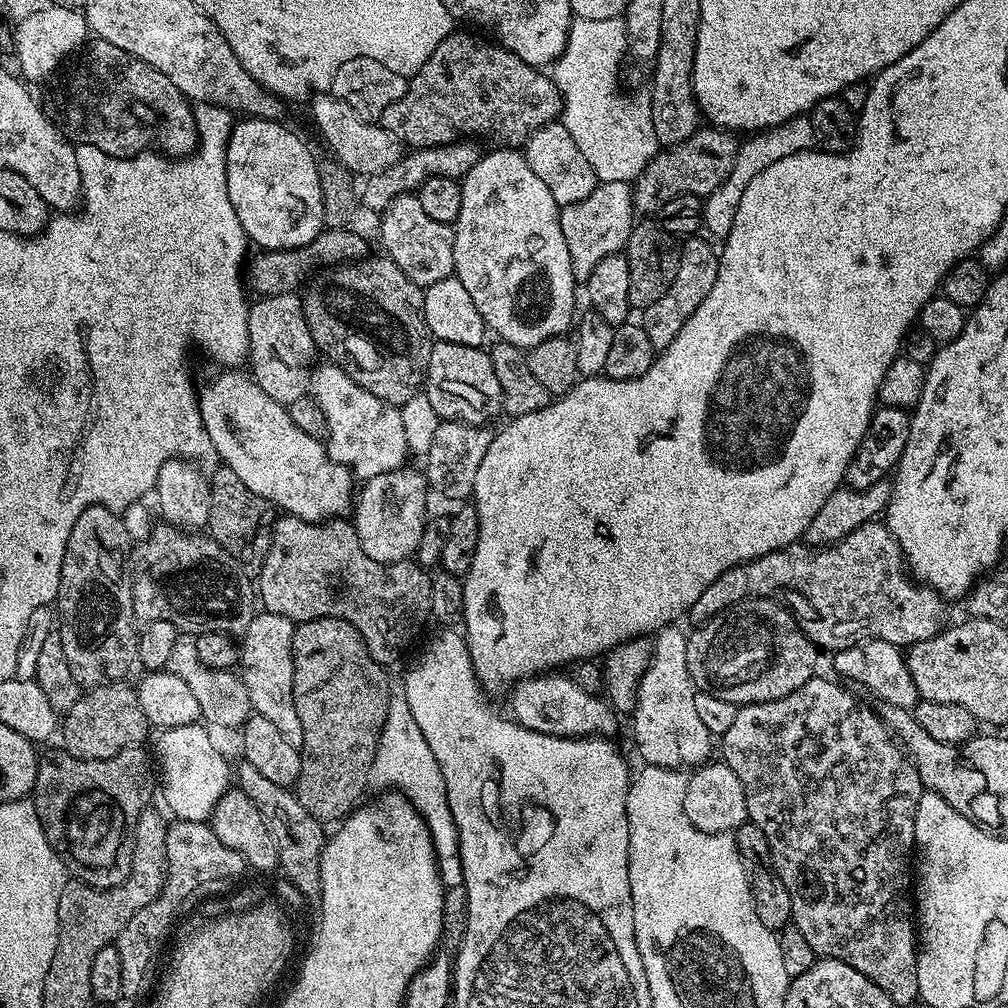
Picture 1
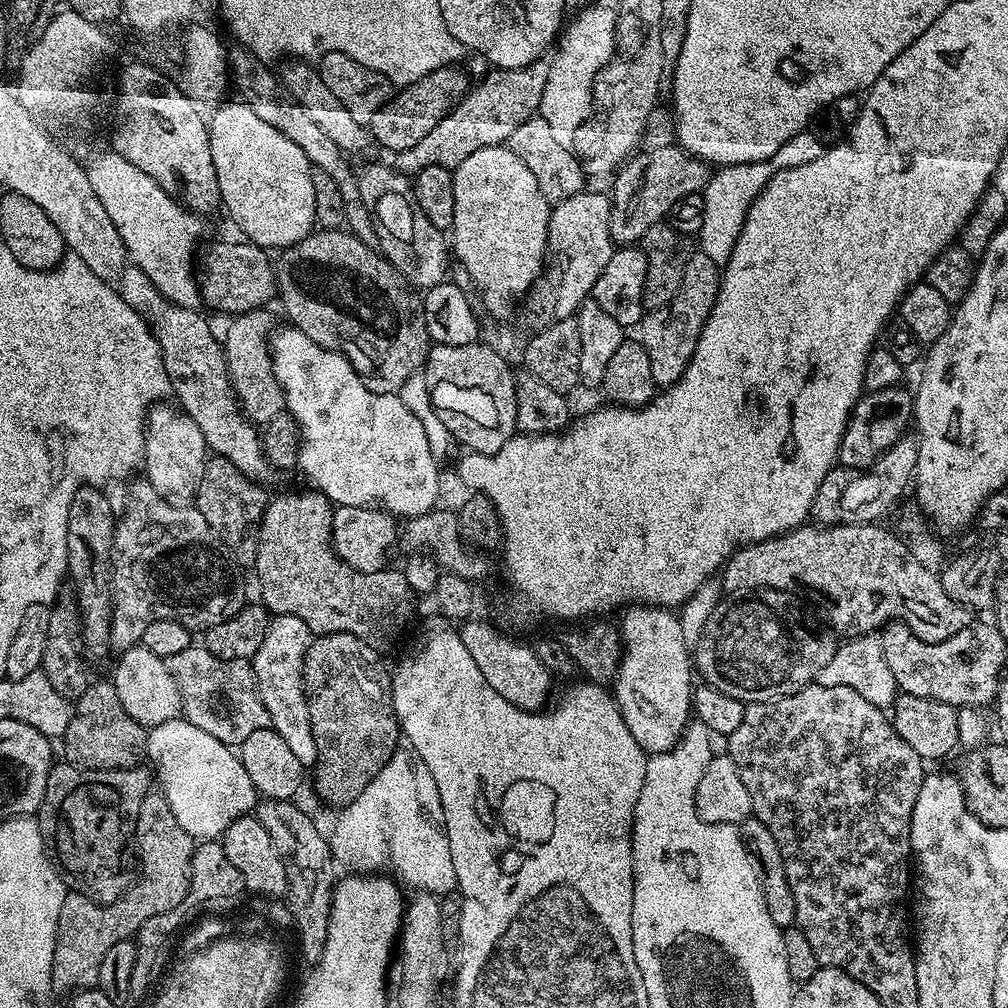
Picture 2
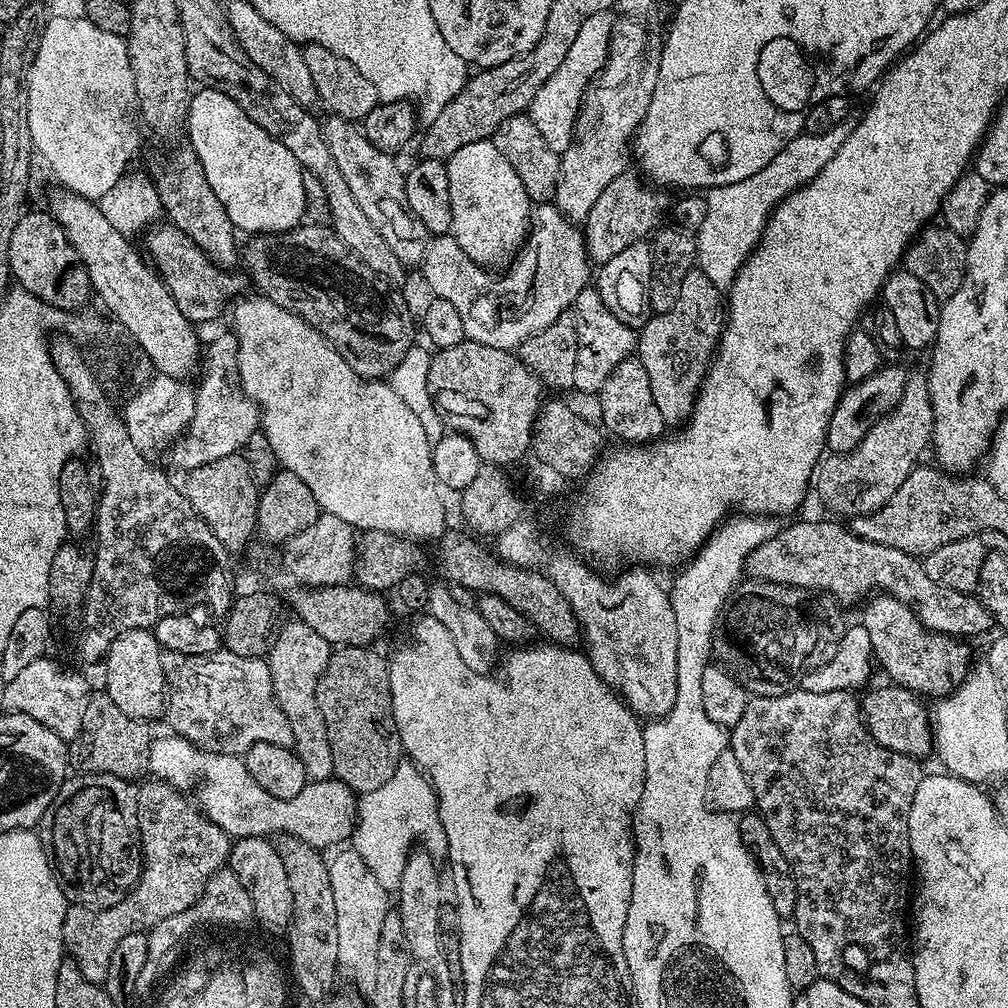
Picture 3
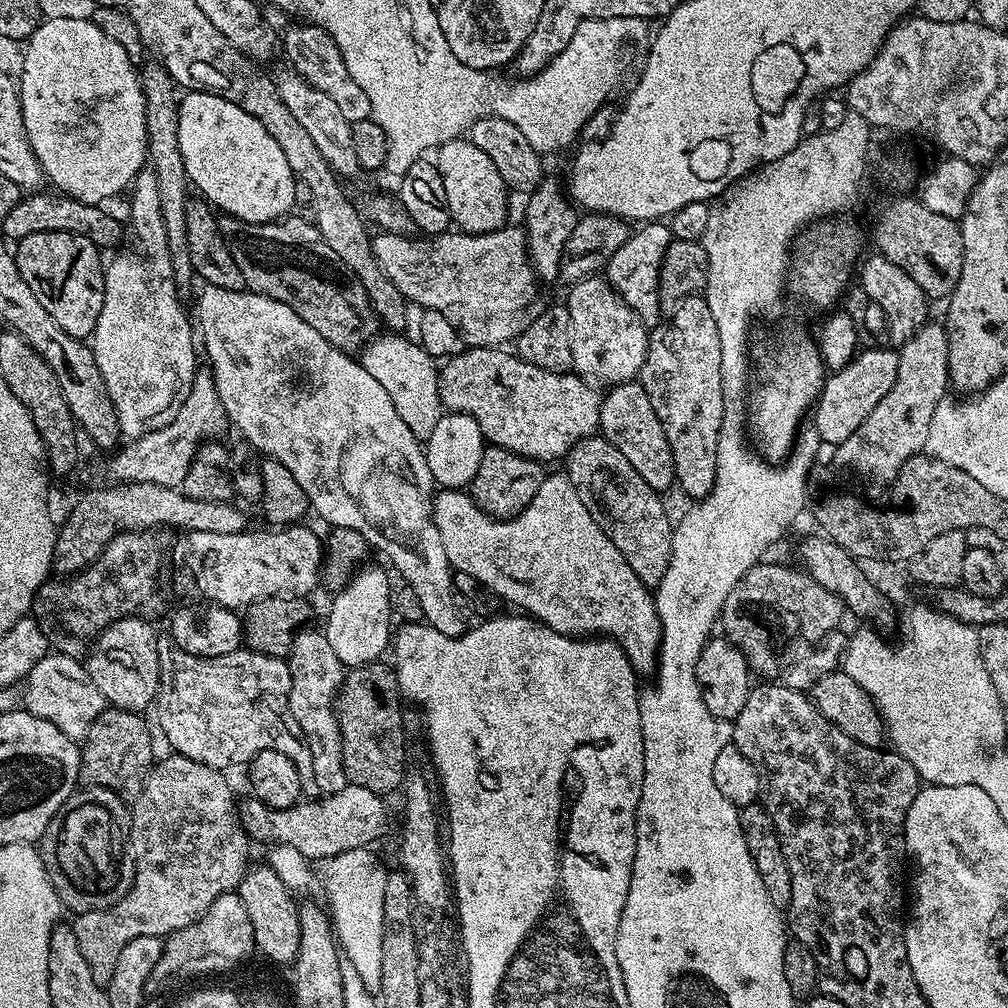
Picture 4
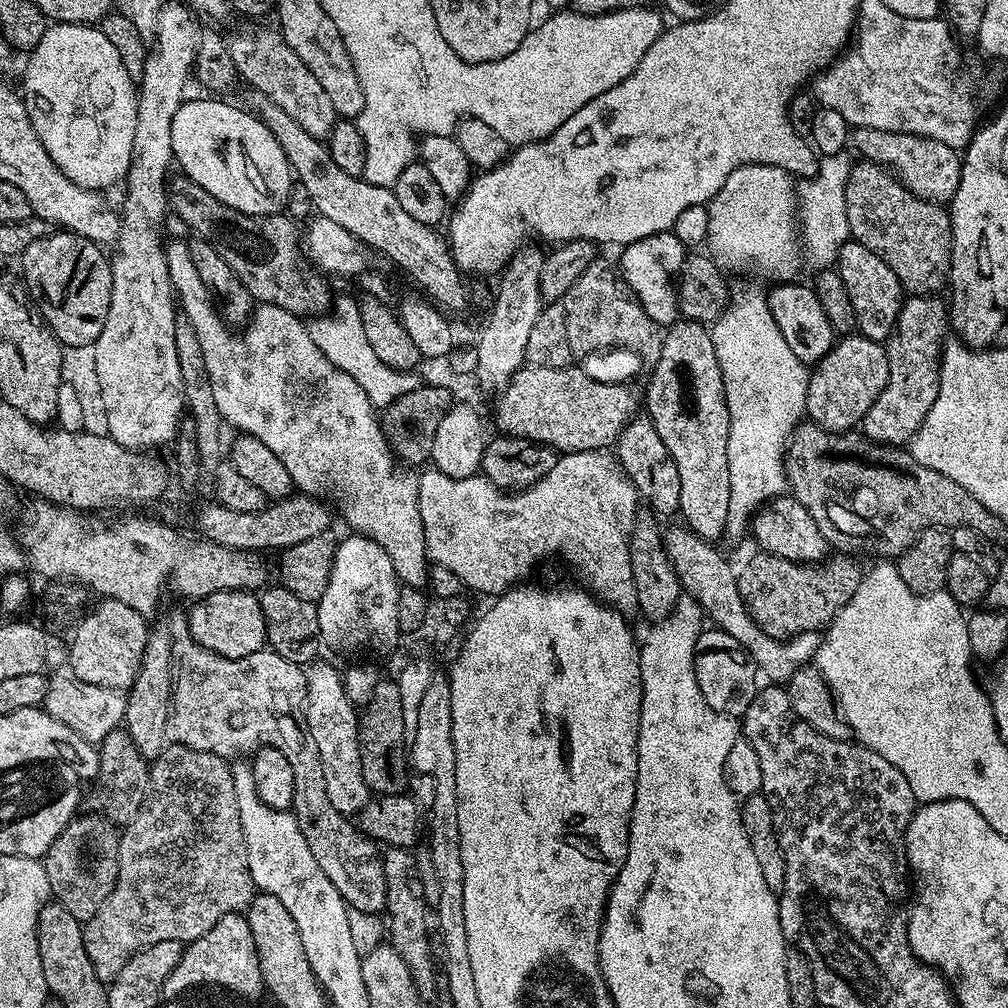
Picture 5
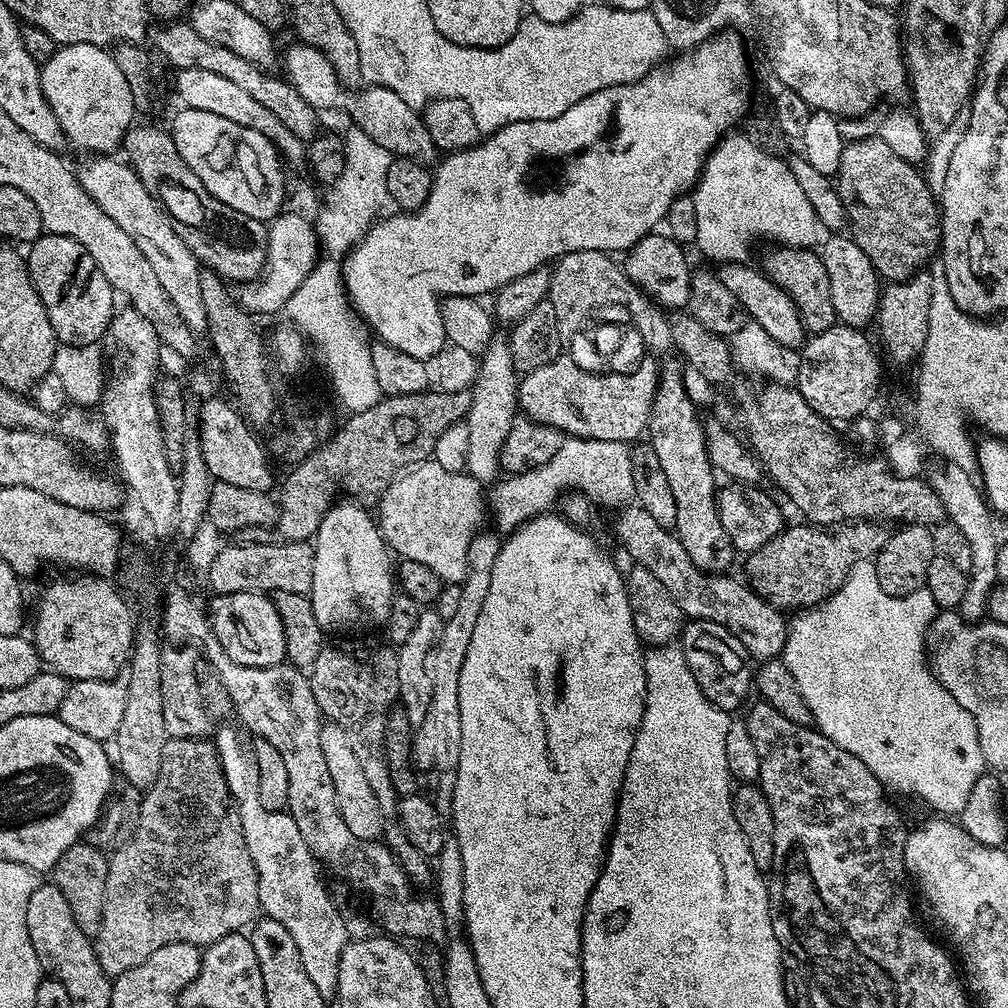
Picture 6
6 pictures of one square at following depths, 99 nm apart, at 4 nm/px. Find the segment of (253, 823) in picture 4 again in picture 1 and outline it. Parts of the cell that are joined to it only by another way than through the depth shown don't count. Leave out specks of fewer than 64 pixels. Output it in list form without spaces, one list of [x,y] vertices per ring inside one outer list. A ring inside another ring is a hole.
[[[199,723],[190,726],[163,729],[157,736],[154,746],[154,758],[158,774],[162,776],[162,794],[167,806],[172,810],[172,816],[180,820],[200,821],[205,823],[212,815],[213,808],[222,794],[227,792],[232,782],[232,770],[216,748],[209,734]]]

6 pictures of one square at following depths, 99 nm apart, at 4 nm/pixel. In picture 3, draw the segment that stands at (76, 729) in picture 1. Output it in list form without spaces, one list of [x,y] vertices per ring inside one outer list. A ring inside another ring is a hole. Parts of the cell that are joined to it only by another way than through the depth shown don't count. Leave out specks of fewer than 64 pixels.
[[[100,690],[98,694],[89,695],[86,714],[82,717],[82,730],[68,744],[70,764],[77,773],[101,772],[107,776],[117,776],[129,782],[141,779],[140,775],[147,773],[148,759],[150,758],[151,744],[154,739],[153,733],[148,733],[149,725],[142,720],[130,718],[130,714],[122,714],[118,706],[109,698],[107,692]]]

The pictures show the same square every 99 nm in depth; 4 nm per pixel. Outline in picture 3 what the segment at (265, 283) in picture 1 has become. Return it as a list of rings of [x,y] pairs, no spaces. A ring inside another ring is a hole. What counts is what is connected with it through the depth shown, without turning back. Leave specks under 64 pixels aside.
[[[160,222],[147,229],[145,253],[149,256],[157,275],[170,290],[178,310],[193,325],[201,326],[214,321],[224,310],[226,301],[237,299],[250,281],[245,273],[238,270],[218,267],[201,250],[192,238],[189,238],[170,222]]]

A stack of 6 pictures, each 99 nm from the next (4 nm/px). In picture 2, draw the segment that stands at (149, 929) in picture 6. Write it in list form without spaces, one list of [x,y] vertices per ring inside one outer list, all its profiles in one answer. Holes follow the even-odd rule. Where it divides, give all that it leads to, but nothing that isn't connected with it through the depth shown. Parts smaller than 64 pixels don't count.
[[[150,794],[142,798],[136,823],[136,850],[140,877],[112,904],[96,904],[74,891],[65,895],[62,910],[58,910],[52,963],[52,986],[57,993],[72,994],[82,988],[97,987],[100,982],[98,970],[102,970],[106,950],[110,950],[114,942],[133,939],[136,931],[150,922],[154,914],[172,911],[187,895],[194,839],[178,826],[164,795]]]

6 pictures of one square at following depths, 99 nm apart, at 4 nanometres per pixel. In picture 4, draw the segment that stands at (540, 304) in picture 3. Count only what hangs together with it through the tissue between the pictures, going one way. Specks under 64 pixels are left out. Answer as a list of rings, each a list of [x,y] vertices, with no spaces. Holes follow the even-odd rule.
[[[506,224],[503,228],[498,228],[490,232],[481,233],[465,233],[459,230],[454,230],[447,233],[440,233],[440,235],[431,237],[430,239],[420,238],[418,240],[412,240],[410,236],[394,235],[392,233],[378,232],[371,237],[371,250],[372,256],[378,260],[378,264],[382,267],[383,272],[392,282],[399,292],[409,303],[416,303],[421,309],[438,312],[442,314],[444,318],[450,324],[456,328],[460,334],[461,341],[467,347],[474,348],[489,348],[489,347],[503,347],[508,341],[513,341],[519,336],[522,329],[528,324],[530,311],[528,312],[532,304],[532,276],[534,277],[534,270],[530,263],[530,257],[528,255],[528,237],[527,229],[523,226],[511,226]]]

